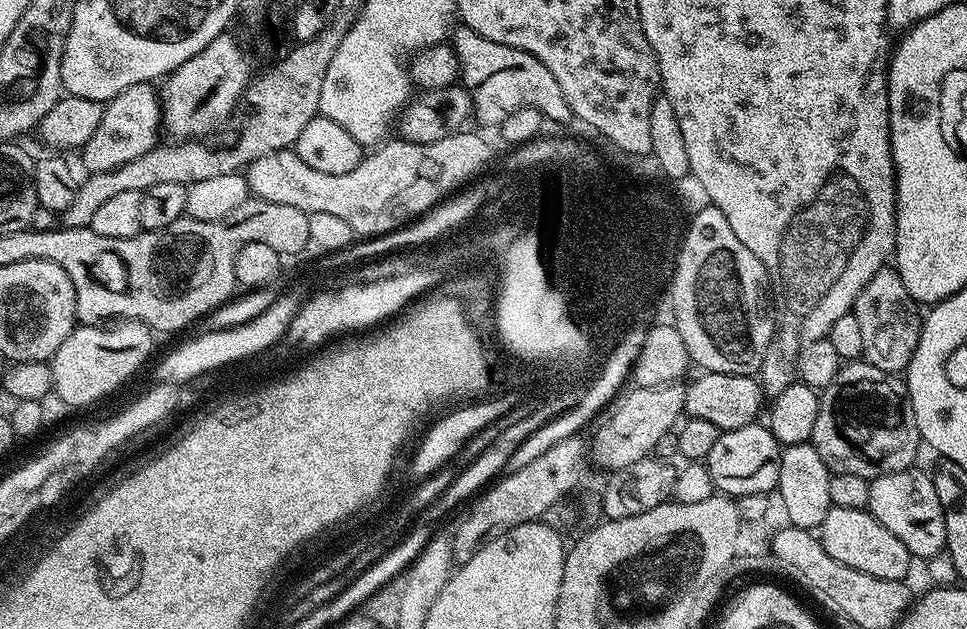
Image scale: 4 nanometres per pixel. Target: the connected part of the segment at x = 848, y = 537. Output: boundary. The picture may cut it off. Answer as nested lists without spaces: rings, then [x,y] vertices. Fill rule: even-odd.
[[[829,508],[818,535],[830,558],[838,558],[838,562],[846,562],[846,566],[854,566],[854,570],[862,570],[862,574],[874,574],[874,578],[904,580],[914,564],[906,546],[902,546],[902,542],[898,542],[898,538],[894,538],[894,534],[890,534],[890,530],[886,530],[886,526],[882,526],[871,512],[862,508]]]

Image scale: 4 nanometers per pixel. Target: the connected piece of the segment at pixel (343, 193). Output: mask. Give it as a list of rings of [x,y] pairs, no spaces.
[[[461,130],[453,136],[429,144],[415,144],[399,138],[389,139],[373,147],[369,151],[372,153],[369,156],[367,153],[360,159],[358,166],[354,166],[354,170],[349,170],[347,174],[322,174],[322,170],[306,166],[306,162],[302,162],[302,158],[298,158],[294,150],[266,154],[246,169],[248,191],[255,199],[278,202],[282,206],[294,206],[308,214],[334,214],[347,222],[353,234],[360,238],[386,235],[423,216],[453,193],[471,185],[488,168],[486,166],[492,160],[491,146],[478,133],[468,131]]]

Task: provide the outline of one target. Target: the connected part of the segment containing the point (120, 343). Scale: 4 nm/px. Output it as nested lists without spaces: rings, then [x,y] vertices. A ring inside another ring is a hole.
[[[140,320],[116,322],[111,326],[77,326],[52,355],[50,371],[54,392],[60,395],[62,403],[72,408],[84,408],[110,395],[147,362],[152,339],[152,329]]]

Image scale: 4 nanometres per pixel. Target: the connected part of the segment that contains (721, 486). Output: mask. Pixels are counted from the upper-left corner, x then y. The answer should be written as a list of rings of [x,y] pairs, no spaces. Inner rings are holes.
[[[763,423],[721,431],[718,442],[714,442],[714,450],[710,450],[706,461],[713,489],[729,498],[759,492],[771,493],[780,482],[781,451],[782,446]]]

